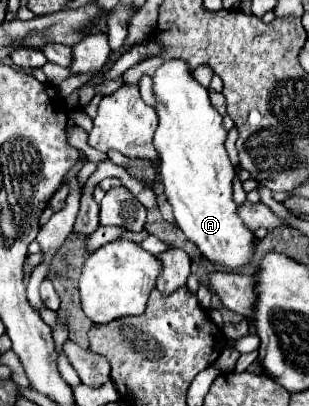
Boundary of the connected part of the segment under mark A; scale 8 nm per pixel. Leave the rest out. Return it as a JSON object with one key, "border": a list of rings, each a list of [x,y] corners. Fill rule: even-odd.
{"border":[[[181,59],[165,61],[157,69],[153,75],[153,89],[159,115],[159,127],[153,143],[159,151],[161,183],[165,187],[167,201],[173,207],[177,227],[197,245],[201,257],[209,263],[227,269],[247,265],[255,253],[257,237],[249,227],[245,227],[233,201],[235,167],[231,165],[223,145],[227,139],[223,117],[215,107],[211,107],[207,89],[193,79],[187,63]]]}

